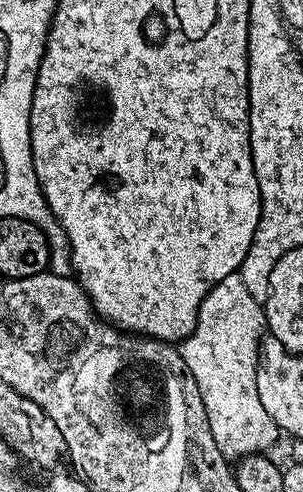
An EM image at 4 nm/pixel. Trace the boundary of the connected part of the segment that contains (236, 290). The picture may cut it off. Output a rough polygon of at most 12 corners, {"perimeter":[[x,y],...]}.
{"perimeter":[[213,285],[180,350],[220,453],[280,438],[256,388],[263,304]]}

